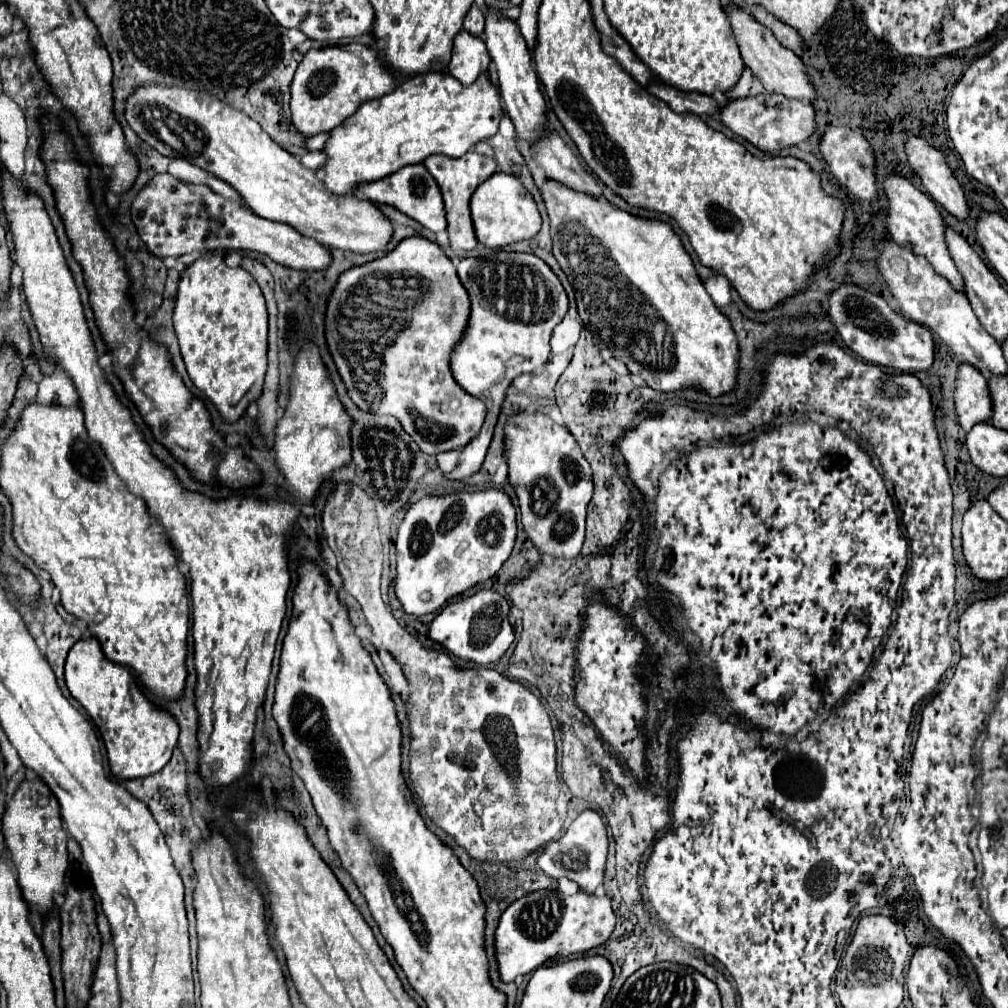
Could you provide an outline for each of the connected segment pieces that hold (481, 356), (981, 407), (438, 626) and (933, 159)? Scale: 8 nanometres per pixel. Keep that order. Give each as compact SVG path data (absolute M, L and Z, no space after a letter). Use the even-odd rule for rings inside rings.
M499 250L495 260L467 256L459 262L457 274L459 274L463 286L467 288L467 292L471 296L471 318L469 318L469 328L465 332L463 342L455 348L455 352L451 356L451 370L453 370L457 384L463 386L475 398L483 400L487 406L487 418L485 418L485 424L483 424L479 436L473 438L463 448L463 454L461 454L457 468L451 474L447 474L453 480L465 480L471 474L475 474L485 460L485 454L487 454L487 448L491 444L493 430L495 430L495 424L497 424L497 418L499 418L499 412L501 412L501 406L505 402L505 394L507 394L511 382L521 374L535 372L537 368L541 368L549 360L551 332L567 314L569 300L567 300L565 288L561 286L557 274L535 254Z
M961 362L955 380L955 408L959 424L965 432L973 428L975 422L991 418L991 398L987 388L987 378L975 370L969 362Z
M479 590L457 602L449 602L431 622L429 636L443 644L451 654L471 660L479 666L499 660L515 640L515 628L509 622L509 598L495 590Z
M911 136L905 142L905 154L929 196L959 220L967 218L967 202L963 190L953 176L953 170L947 166L945 156L919 136Z

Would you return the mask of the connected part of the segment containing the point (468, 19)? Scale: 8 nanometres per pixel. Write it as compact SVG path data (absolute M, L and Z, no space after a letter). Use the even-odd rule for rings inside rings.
M473 4L469 14L465 16L465 22L463 22L463 30L473 34L473 36L483 36L483 26L485 26L485 16L483 16L483 10Z

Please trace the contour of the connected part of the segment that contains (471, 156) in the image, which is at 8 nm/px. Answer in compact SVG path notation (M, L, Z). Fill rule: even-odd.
M469 150L465 156L461 158L449 158L449 156L429 156L425 162L427 170L431 172L431 176L437 180L441 192L443 192L443 202L445 202L445 210L447 210L447 232L449 232L449 240L451 240L451 248L455 254L463 254L473 250L479 242L475 238L475 226L471 222L471 194L477 190L479 184L483 184L487 178L491 178L497 170L497 164L493 158L489 156L481 156L473 150Z

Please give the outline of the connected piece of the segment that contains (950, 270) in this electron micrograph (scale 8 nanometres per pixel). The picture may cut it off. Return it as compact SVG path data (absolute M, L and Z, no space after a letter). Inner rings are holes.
M889 172L887 174L887 180L883 182L883 190L885 190L885 196L889 200L887 230L889 230L891 238L901 246L903 246L903 242L905 244L909 242L913 246L913 252L925 256L931 262L931 266L935 268L935 272L945 276L953 284L955 290L963 290L963 278L957 272L957 268L955 268L955 264L953 264L953 260L949 256L949 250L947 250L947 244L945 244L945 236L943 236L945 222L941 218L935 202L925 192L917 190L911 180L903 178L897 172Z

